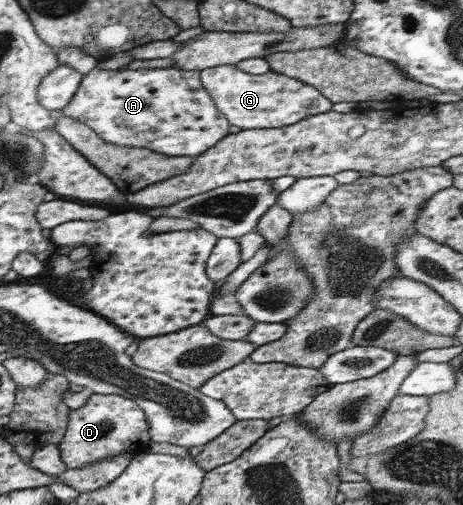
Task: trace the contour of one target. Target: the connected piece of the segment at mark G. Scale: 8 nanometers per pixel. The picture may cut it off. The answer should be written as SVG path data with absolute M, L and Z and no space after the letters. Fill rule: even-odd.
M218 65L199 70L199 79L204 90L207 90L211 96L216 108L220 110L228 122L232 123L232 126L238 126L242 130L288 126L303 118L330 111L330 106L332 106L325 96L318 94L316 88L271 70L266 74L252 75L241 71L236 65Z

